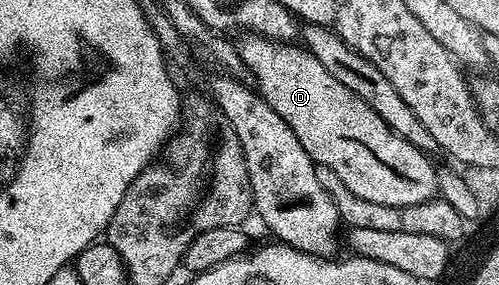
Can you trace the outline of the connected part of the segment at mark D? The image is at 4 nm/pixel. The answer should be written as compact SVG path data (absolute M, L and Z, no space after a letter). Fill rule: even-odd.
M245 35L242 38L239 52L248 75L250 73L257 80L256 92L264 97L275 115L279 115L287 127L295 131L295 139L303 143L303 151L307 151L314 165L335 171L335 175L343 179L343 187L347 187L347 191L371 203L407 207L438 196L438 170L429 162L432 161L430 154L419 151L419 147L411 147L407 139L395 135L395 131L391 131L391 127L387 127L387 123L383 123L383 119L379 119L379 115L375 115L375 111L371 111L371 107L367 107L367 103L355 95L355 91L347 91L347 87L343 87L335 75L330 75L327 67L323 67L323 63L319 63L319 59L315 59L308 49L297 43L270 41L268 37L260 35Z

